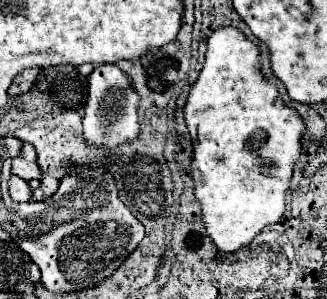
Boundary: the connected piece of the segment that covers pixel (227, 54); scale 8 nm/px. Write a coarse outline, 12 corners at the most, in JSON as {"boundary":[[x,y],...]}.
{"boundary":[[236,27],[190,89],[192,189],[216,251],[284,213],[302,117]]}

